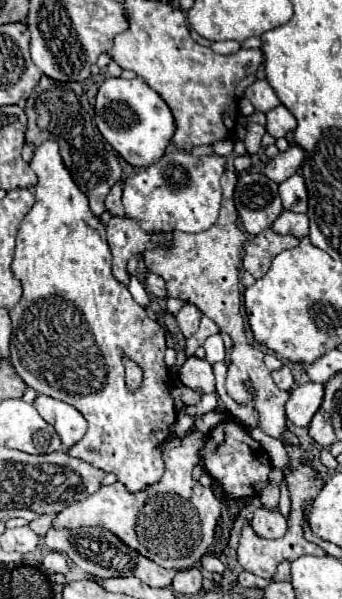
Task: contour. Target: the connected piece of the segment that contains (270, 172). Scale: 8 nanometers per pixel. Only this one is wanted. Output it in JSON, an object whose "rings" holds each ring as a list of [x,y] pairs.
{"rings":[[[291,145],[287,151],[275,155],[267,165],[265,165],[265,177],[269,177],[275,183],[283,183],[285,179],[289,179],[291,175],[295,175],[299,171],[299,165],[303,161],[305,153],[301,147]]]}

